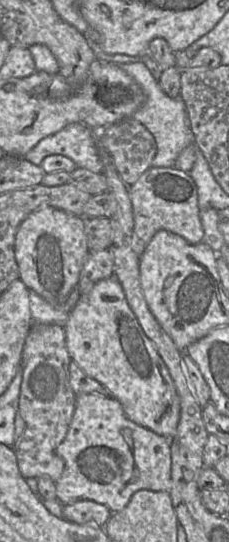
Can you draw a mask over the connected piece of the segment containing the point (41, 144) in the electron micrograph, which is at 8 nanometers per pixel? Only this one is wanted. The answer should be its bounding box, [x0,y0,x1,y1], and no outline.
[23,123,103,173]

